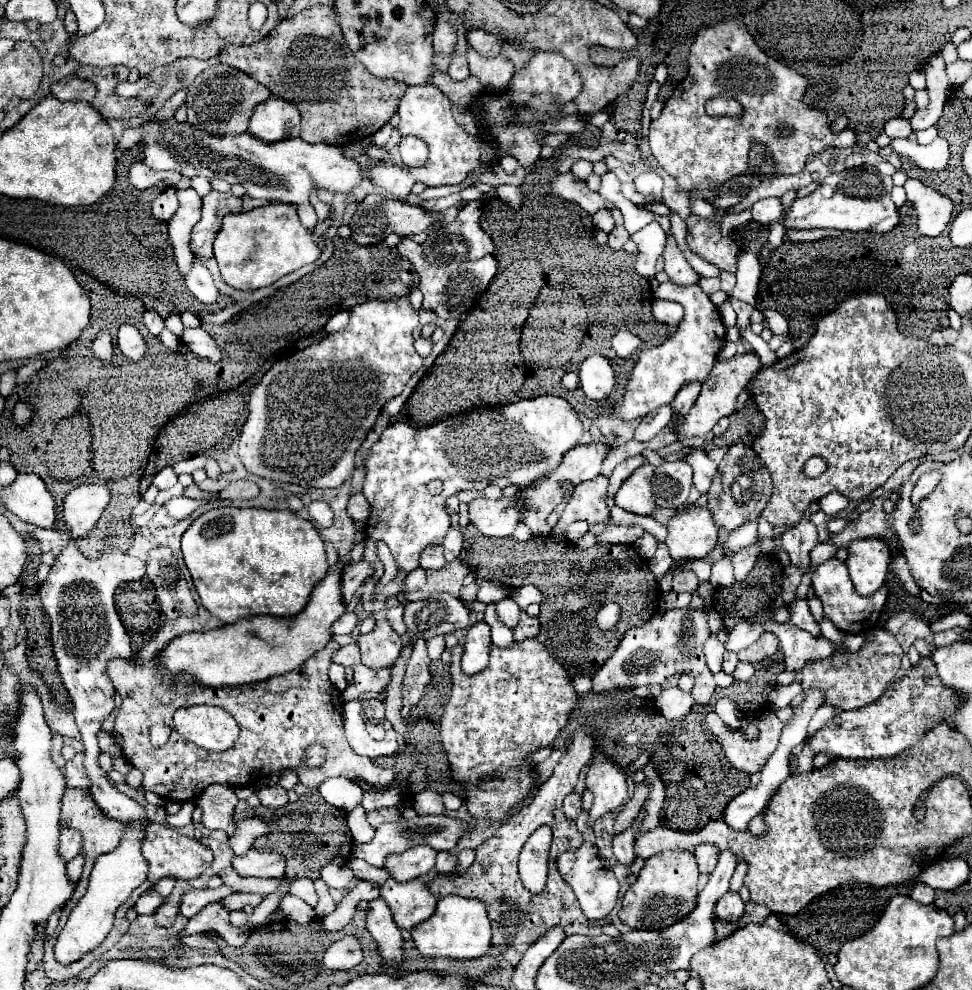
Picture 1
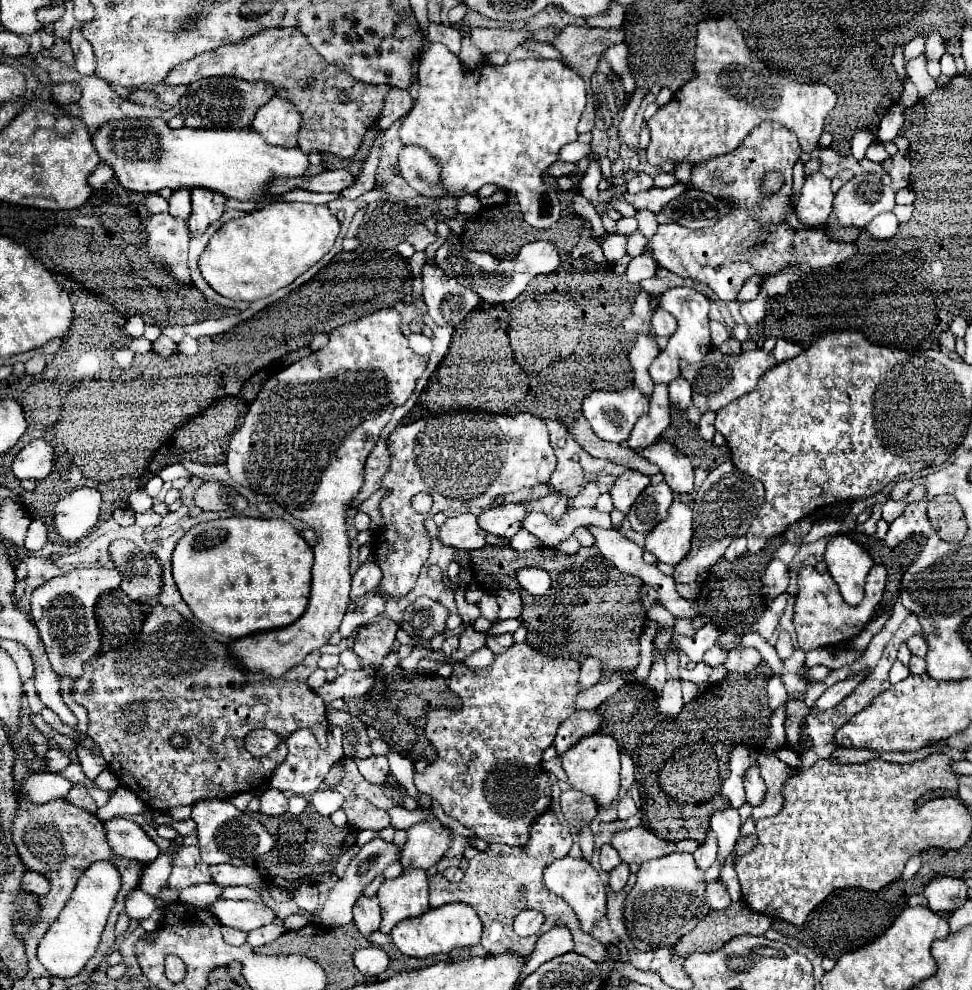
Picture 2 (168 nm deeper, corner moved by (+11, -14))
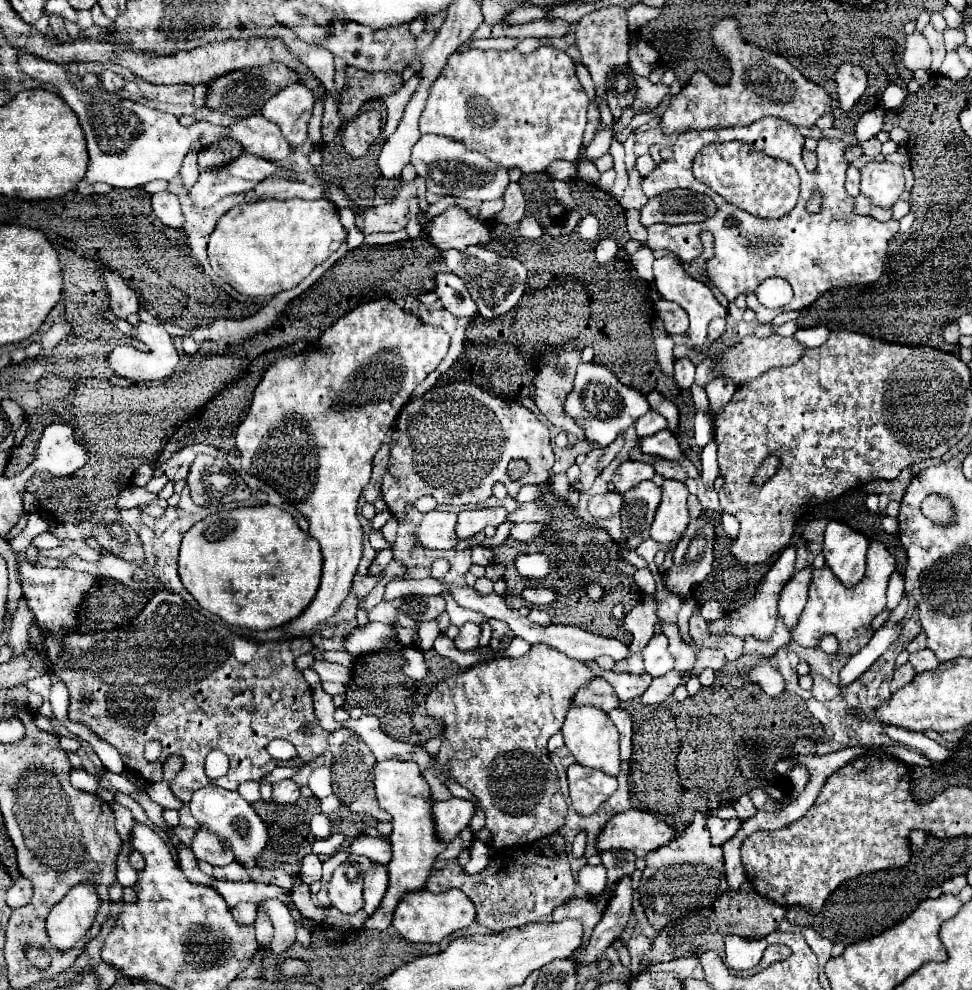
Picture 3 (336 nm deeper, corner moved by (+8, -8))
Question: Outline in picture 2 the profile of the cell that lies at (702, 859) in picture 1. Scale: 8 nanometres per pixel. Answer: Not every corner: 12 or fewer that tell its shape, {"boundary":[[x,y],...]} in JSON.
{"boundary":[[711,832],[693,852],[699,870],[707,870],[717,858],[717,842]]}

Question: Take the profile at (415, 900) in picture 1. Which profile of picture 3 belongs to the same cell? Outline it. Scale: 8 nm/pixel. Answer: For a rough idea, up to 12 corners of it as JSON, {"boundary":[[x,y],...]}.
{"boundary":[[414,760],[374,768],[378,804],[392,814],[390,884],[368,930],[392,924],[406,892],[424,888],[446,844]]}

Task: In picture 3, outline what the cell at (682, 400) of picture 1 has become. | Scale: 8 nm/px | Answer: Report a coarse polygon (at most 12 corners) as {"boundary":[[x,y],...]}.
{"boundary":[[690,358],[674,362],[674,378],[682,388],[694,382]]}

